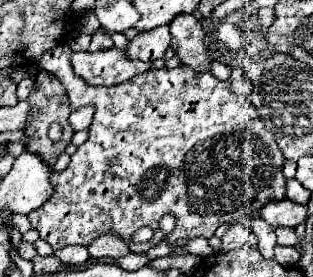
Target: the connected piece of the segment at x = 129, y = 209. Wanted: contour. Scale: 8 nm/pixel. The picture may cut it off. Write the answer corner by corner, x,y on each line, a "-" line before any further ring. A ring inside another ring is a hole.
67,44
47,52
39,68
55,74
65,86
72,111
82,106
95,108
91,126
87,128
87,142
77,148
63,172
51,174
55,194
29,214
31,228
35,228
41,240
53,250
69,244
89,246
97,236
117,234
129,244
131,252
147,252
163,238
159,220
165,214
177,218
175,230
167,238
171,244
183,244
197,236
211,238
217,226
255,216
261,204
285,198
285,176
281,174
285,158
273,140
273,132
267,130
251,100
231,92
231,80
217,80
209,72
197,72
183,64
173,70
151,68
117,86
91,86
73,72
-
143,226
153,230
153,238
137,244
131,238

